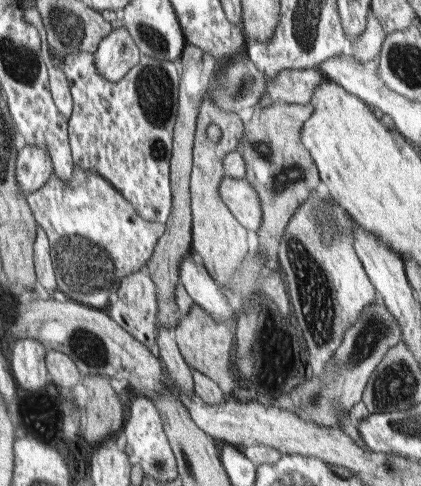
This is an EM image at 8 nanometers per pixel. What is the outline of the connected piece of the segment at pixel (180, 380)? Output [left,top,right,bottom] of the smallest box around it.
[155,328,194,394]

